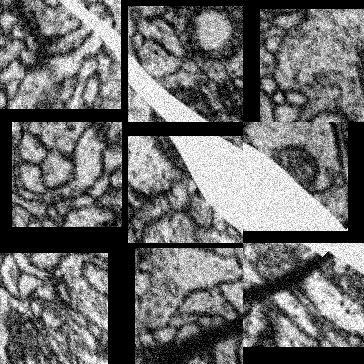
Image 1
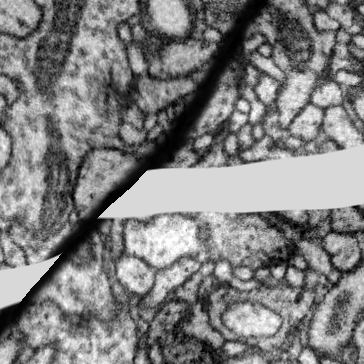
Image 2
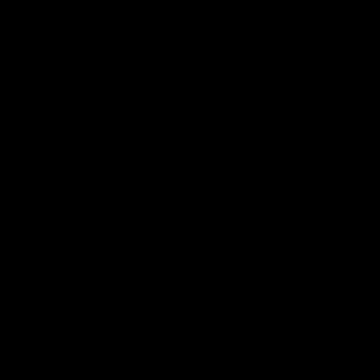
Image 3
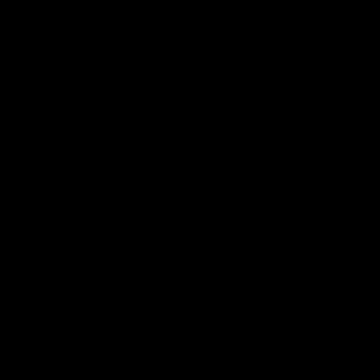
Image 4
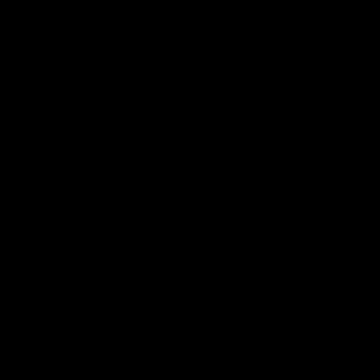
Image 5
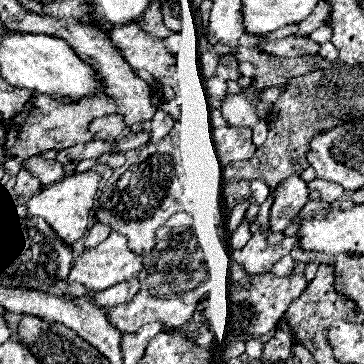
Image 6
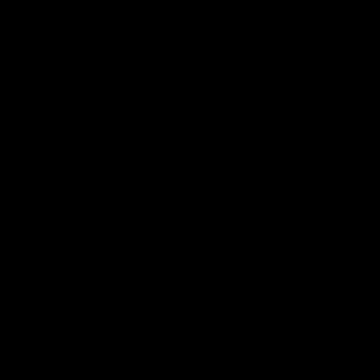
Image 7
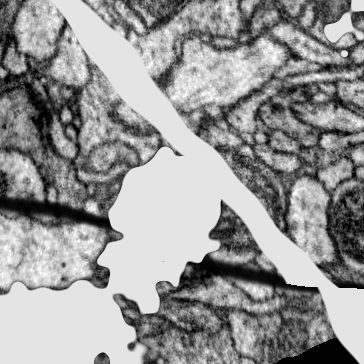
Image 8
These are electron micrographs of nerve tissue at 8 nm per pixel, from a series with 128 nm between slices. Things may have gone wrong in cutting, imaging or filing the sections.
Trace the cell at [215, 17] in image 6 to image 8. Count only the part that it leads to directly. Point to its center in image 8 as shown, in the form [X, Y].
[70, 68]

